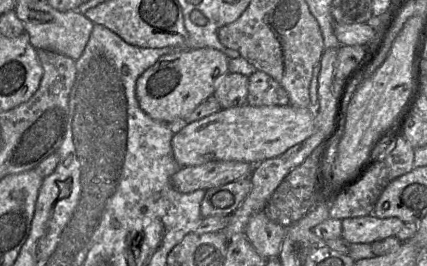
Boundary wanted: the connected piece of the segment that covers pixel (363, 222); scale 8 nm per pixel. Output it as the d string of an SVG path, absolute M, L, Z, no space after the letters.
M373 215L347 218L342 221L342 239L349 243L371 244L396 236L404 222L396 217L378 218Z

